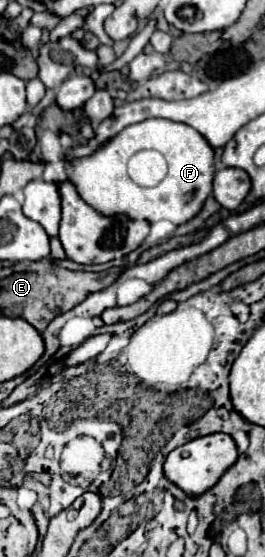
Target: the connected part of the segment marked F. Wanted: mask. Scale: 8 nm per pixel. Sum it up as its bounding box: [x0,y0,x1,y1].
[43,118,215,224]

